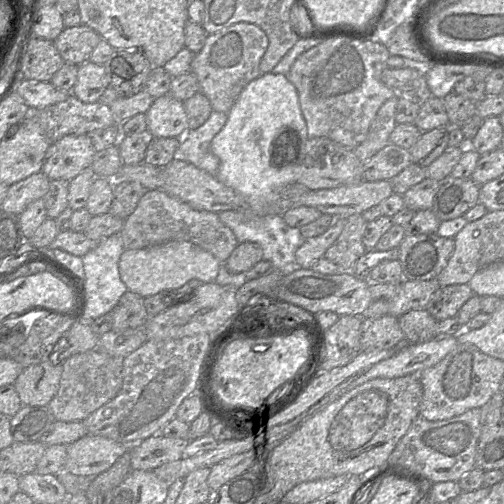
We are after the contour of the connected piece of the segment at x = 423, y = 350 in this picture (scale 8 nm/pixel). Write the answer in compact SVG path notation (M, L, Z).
M441 336L422 343L404 343L388 359L373 365L367 372L337 386L329 403L355 387L375 378L398 378L435 366L457 345L457 336Z

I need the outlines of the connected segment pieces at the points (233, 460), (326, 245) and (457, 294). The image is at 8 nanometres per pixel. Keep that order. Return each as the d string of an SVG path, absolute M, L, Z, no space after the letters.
M241 452L213 465L207 476L211 492L243 472L251 470L256 462L256 453L259 452Z
M339 219L320 236L305 239L295 253L295 267L311 268L336 242L343 231L345 219Z
M468 284L439 287L426 309L437 321L456 317L461 307L475 295Z

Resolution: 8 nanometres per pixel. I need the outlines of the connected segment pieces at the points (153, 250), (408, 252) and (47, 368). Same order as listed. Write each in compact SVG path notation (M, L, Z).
M170 241L161 245L124 250L119 260L119 273L127 289L142 297L177 290L192 279L201 283L215 282L220 261L210 252L187 241Z
M437 234L406 235L398 246L403 279L429 281L438 277L454 251L454 239Z
M43 360L22 369L14 387L23 406L48 405L59 389L62 363Z

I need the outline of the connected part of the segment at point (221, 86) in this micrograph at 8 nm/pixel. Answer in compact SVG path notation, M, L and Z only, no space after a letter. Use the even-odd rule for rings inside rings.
M233 24L207 35L204 47L194 55L191 72L199 82L200 92L210 101L213 111L229 113L244 87L261 75L260 61L268 48L268 37L257 25Z

